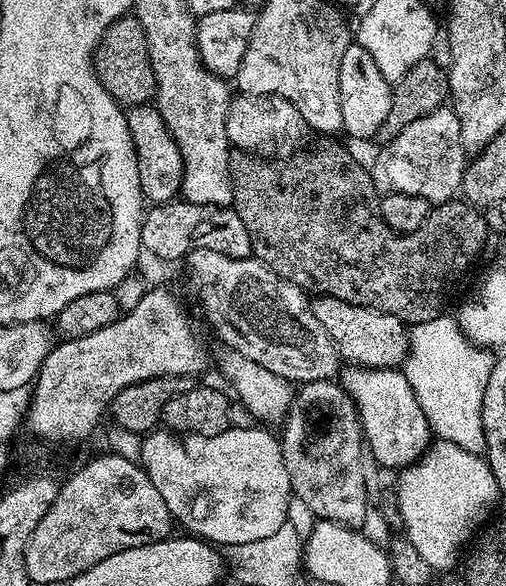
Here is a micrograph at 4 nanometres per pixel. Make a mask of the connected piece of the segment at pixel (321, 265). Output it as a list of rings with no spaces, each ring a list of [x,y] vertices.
[[[336,139],[321,149],[312,149],[305,157],[293,156],[285,160],[284,166],[279,169],[277,162],[272,159],[265,159],[248,152],[233,152],[228,158],[228,170],[232,173],[232,204],[231,208],[236,210],[238,219],[242,219],[246,231],[250,235],[250,247],[252,257],[260,261],[269,269],[274,271],[284,281],[303,289],[308,295],[323,295],[340,299],[346,303],[354,303],[358,307],[370,307],[382,311],[386,315],[394,315],[398,320],[407,323],[409,326],[426,323],[445,312],[444,304],[448,296],[456,289],[456,284],[468,273],[468,268],[476,261],[476,256],[484,249],[484,240],[490,237],[488,224],[484,221],[481,210],[474,205],[469,205],[463,199],[445,201],[443,205],[435,206],[434,211],[429,212],[426,227],[409,233],[395,233],[390,226],[382,219],[380,214],[380,197],[376,192],[376,184],[372,181],[372,174],[367,168],[364,169],[336,142]]]

